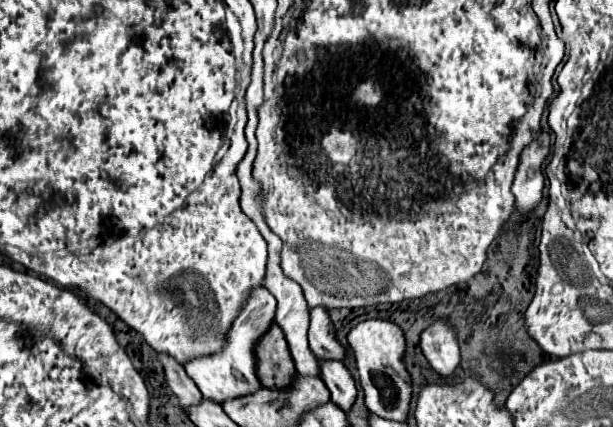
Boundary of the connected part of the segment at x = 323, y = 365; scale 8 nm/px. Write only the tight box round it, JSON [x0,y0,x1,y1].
[320,359,356,411]

